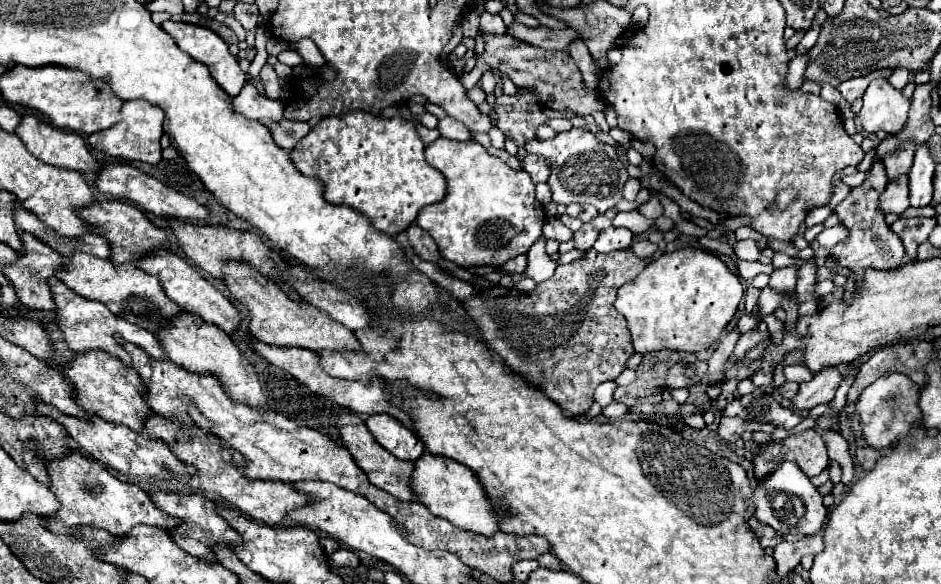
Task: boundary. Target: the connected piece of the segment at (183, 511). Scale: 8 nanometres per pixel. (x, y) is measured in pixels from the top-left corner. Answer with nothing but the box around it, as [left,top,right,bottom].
[148,487,242,561]

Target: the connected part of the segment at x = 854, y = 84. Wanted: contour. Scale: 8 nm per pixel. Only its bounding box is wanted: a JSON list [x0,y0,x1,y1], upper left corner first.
[838,71,892,101]

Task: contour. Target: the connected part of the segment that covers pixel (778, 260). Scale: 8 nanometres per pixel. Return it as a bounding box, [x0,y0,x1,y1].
[772,253,804,269]

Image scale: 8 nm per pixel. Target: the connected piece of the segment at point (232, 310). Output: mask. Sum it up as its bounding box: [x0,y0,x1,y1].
[136,249,242,333]

